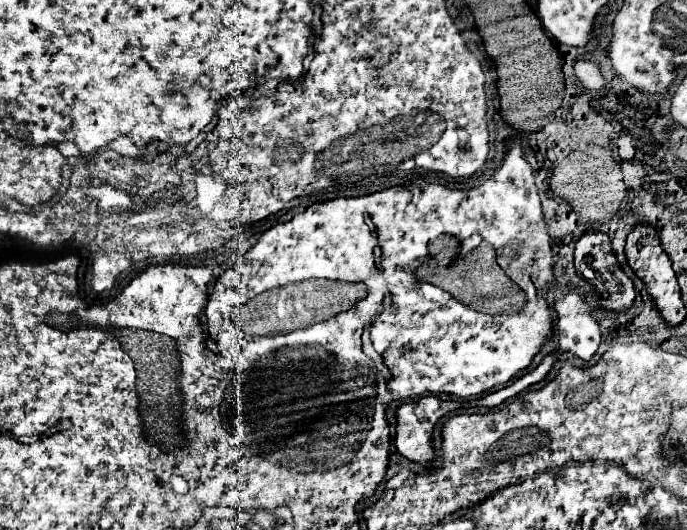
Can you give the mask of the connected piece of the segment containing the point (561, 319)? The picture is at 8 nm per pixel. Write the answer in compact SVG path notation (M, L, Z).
M570 287L562 299L556 301L560 349L572 353L582 361L590 361L600 345L600 327L582 299L578 287Z

